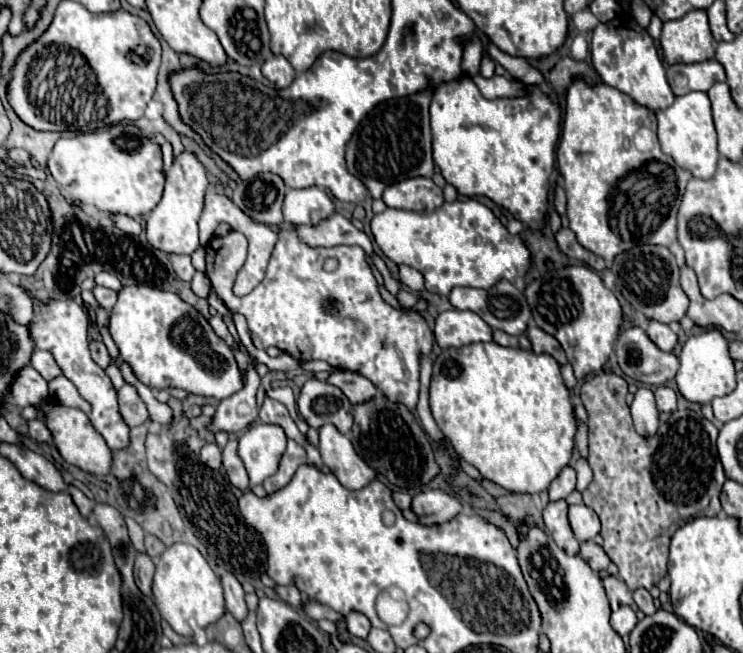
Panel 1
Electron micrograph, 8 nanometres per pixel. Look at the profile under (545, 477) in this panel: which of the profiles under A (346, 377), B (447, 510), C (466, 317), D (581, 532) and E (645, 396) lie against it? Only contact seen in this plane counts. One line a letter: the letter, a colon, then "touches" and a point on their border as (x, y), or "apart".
A: apart
B: apart
C: touches (467, 344)
D: apart
E: apart

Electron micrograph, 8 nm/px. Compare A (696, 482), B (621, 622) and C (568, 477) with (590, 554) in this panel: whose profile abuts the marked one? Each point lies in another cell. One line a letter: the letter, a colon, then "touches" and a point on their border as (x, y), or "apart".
A: touches (606, 553)
B: apart
C: apart

